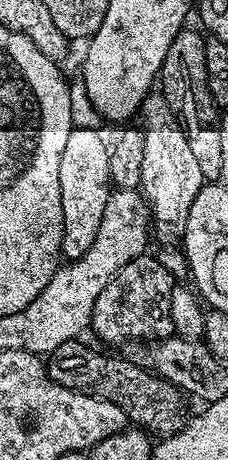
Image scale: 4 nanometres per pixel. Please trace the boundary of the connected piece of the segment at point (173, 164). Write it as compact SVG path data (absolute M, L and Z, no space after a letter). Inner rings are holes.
M151 91L149 96L142 99L141 116L144 156L140 168L140 191L152 217L153 231L155 228L164 239L170 240L166 242L178 242L186 234L188 210L192 210L192 202L196 202L196 194L200 194L204 177L188 146L188 138L178 123L177 112L168 106L161 91Z

